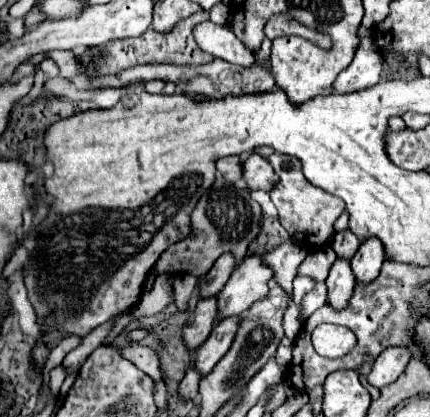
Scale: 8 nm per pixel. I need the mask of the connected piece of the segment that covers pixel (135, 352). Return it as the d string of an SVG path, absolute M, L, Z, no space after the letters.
M130 344L122 348L122 354L132 360L140 370L144 370L148 376L152 376L156 382L162 380L162 368L160 368L160 358L156 350L140 344Z

